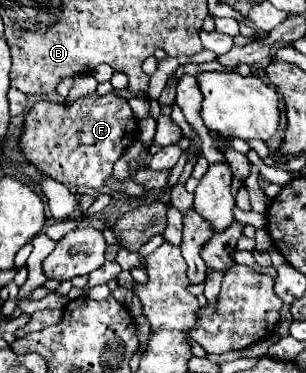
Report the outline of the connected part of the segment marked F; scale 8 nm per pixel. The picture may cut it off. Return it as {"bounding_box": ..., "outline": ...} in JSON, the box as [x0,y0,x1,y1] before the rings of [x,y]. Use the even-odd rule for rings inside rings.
{"bounding_box":[21,94,139,188],"outline":[[[89,94],[75,104],[37,102],[25,118],[21,136],[21,152],[41,172],[53,180],[61,180],[67,188],[89,186],[103,188],[113,172],[113,164],[139,138],[139,126],[125,98],[117,94]]]}

